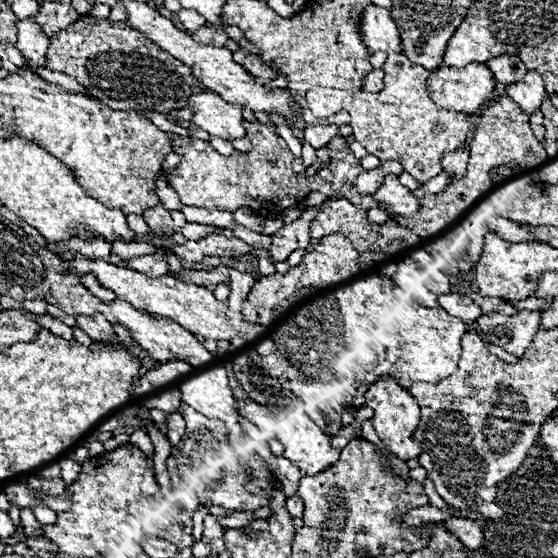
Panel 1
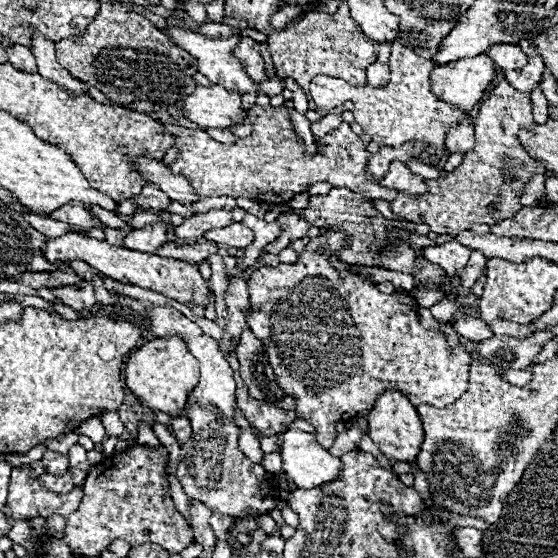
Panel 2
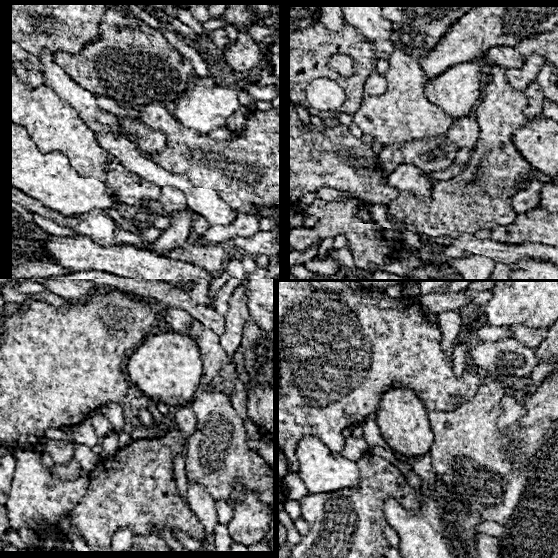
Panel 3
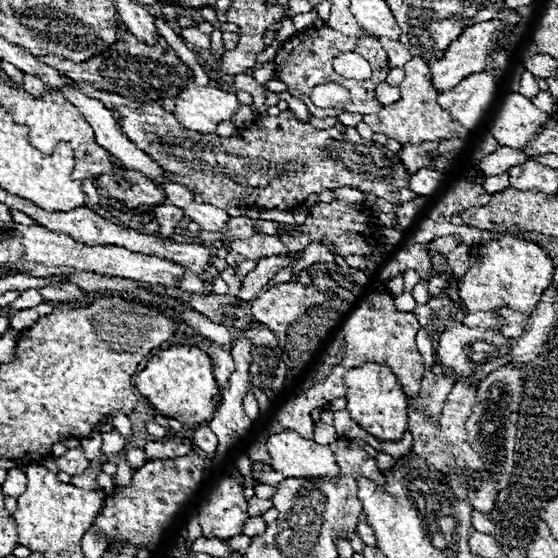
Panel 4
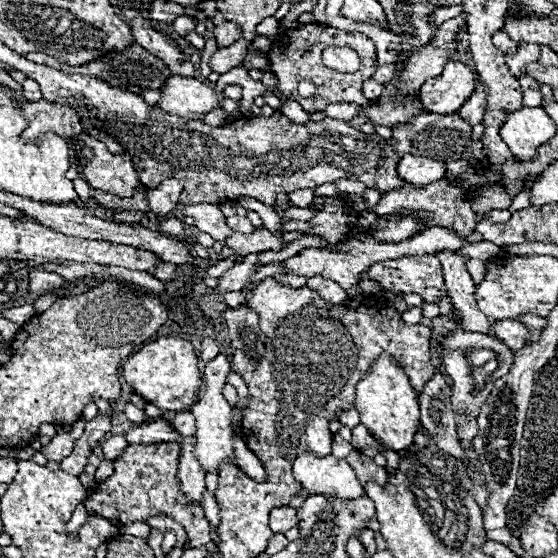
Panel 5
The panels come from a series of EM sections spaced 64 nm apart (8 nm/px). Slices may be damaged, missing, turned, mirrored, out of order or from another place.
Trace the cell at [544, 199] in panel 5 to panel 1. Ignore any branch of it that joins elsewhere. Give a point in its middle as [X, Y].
[556, 170]

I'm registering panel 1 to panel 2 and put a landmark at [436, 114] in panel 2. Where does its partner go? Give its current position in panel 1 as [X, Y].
[432, 124]

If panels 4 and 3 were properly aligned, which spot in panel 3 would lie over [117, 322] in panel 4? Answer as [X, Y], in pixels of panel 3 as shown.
[111, 310]

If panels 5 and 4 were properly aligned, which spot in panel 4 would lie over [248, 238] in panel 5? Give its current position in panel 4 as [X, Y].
[258, 245]

